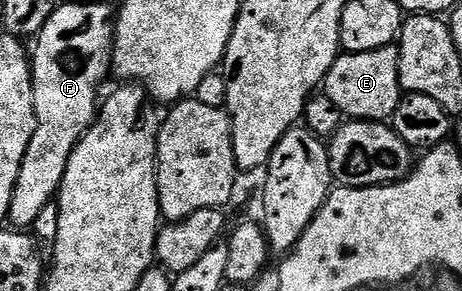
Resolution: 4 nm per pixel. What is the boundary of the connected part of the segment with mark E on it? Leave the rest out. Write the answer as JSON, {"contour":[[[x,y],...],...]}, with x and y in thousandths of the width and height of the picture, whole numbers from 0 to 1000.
{"contour":[[[846,155],[788,182],[740,182],[701,275],[701,323],[751,412],[825,423],[842,412],[874,323],[861,275],[861,165]]]}

